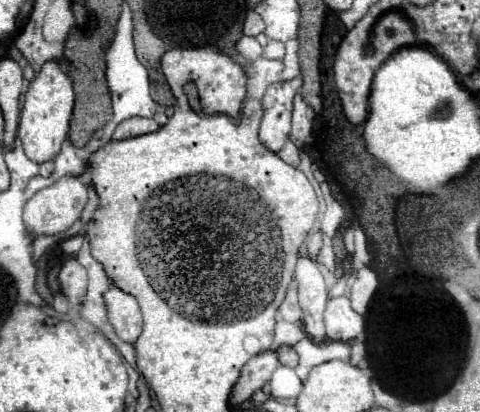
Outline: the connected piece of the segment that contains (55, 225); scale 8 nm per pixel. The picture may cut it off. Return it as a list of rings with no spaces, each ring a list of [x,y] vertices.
[[[64,175],[60,177],[54,185],[38,191],[24,207],[24,223],[34,235],[56,235],[72,227],[76,219],[80,219],[82,209],[88,201],[88,191],[86,185],[82,183],[80,177],[74,175]]]

